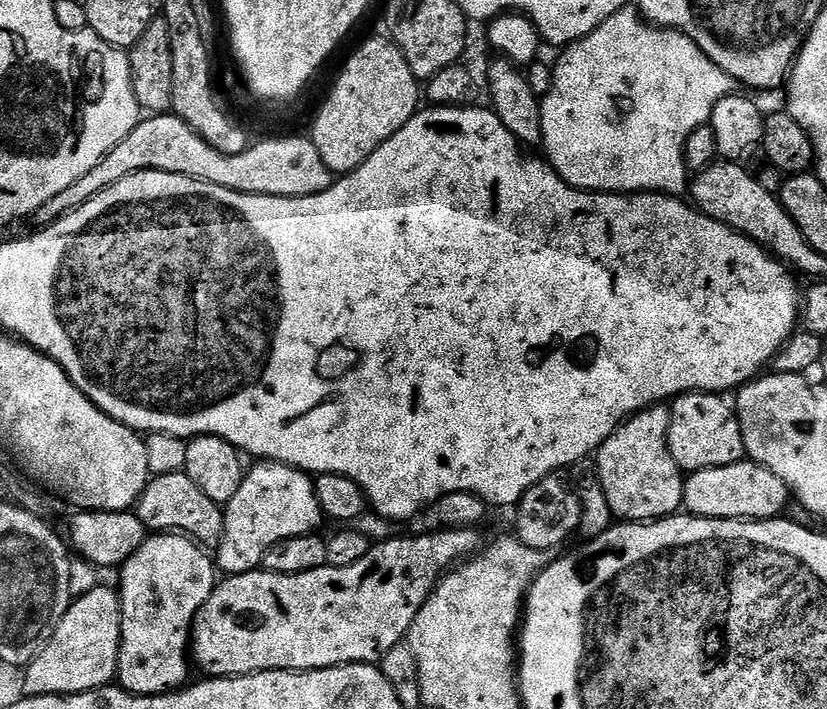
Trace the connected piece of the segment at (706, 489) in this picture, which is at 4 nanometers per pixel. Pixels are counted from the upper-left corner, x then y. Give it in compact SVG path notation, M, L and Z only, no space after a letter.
M751 462L693 472L684 482L683 507L691 515L705 516L708 520L775 520L789 507L789 504L790 493L782 478L778 478L778 474L766 470L762 465Z

